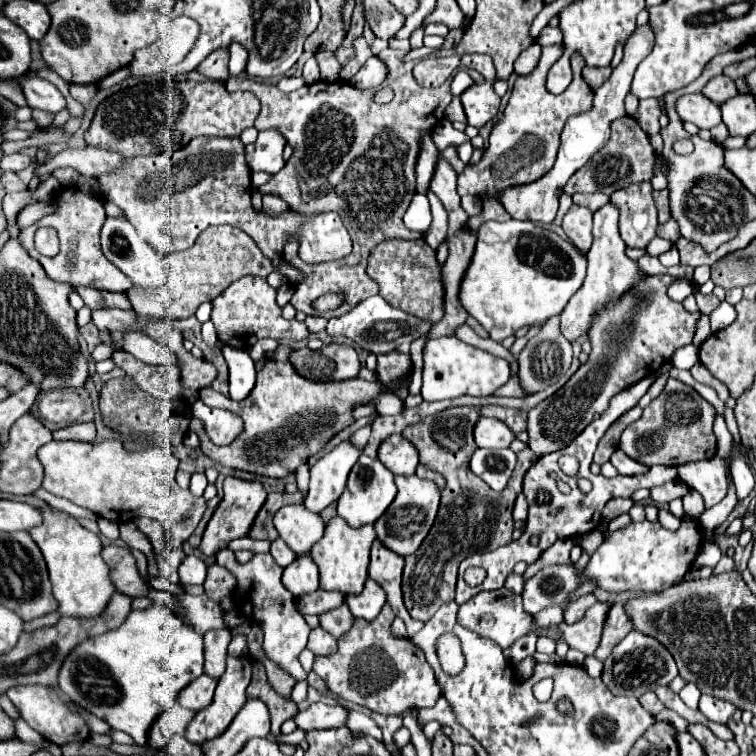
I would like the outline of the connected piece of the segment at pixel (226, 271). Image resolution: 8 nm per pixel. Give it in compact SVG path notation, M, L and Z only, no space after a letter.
M229 225L210 226L199 234L197 242L183 252L173 252L167 258L167 284L161 288L137 288L133 286L127 296L133 304L133 310L145 318L157 320L183 320L195 316L199 304L215 300L233 280L253 274L267 278L273 270L271 260L263 256L255 240L239 228Z

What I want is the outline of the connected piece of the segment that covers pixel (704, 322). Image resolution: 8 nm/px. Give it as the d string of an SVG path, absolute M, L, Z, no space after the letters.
M701 316L699 324L697 324L697 332L695 332L695 338L693 338L693 344L695 346L701 346L703 340L711 336L711 330L709 330L709 318L707 316Z

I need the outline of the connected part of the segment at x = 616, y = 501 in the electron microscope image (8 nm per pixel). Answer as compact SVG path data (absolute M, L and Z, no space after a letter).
M613 498L613 500L609 500L609 504L603 508L603 520L609 522L609 520L613 520L613 518L625 514L625 512L629 512L631 506L633 506L631 498L627 498L627 500L625 498Z

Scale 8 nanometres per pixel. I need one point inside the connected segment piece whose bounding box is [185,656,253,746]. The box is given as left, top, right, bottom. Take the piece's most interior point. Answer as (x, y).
(229, 698)

